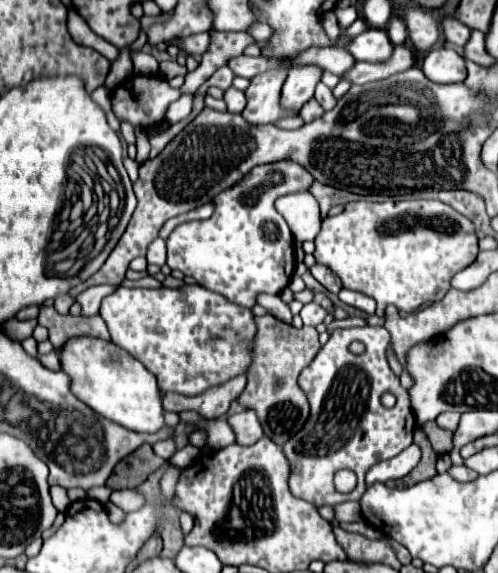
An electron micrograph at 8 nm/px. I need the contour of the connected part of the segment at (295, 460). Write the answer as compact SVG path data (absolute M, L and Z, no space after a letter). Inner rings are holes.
M356 327L334 329L330 339L314 361L300 373L298 383L308 397L310 417L292 439L284 443L284 455L290 463L290 491L294 497L322 505L338 505L342 501L358 501L366 491L366 471L380 461L396 457L412 443L416 419L410 407L408 391L402 389L398 377L386 361L386 347L390 333L384 327ZM350 343L364 343L366 351L354 355ZM394 393L398 397L394 407L384 407L380 397ZM338 469L352 469L358 475L358 485L352 493L342 495L334 489L334 473Z

